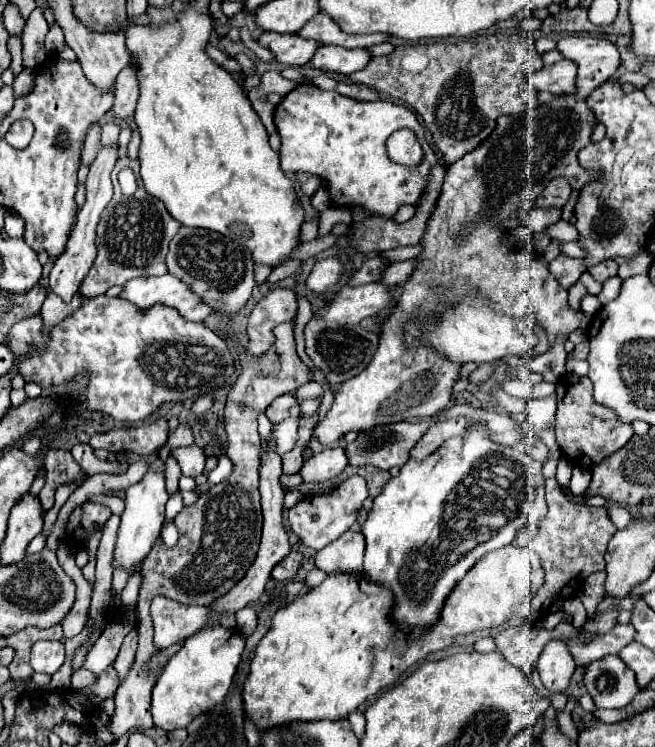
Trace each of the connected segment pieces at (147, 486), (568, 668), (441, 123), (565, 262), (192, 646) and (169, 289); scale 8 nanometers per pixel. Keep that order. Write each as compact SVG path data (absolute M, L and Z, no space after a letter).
M161 459L149 465L147 475L143 481L131 485L125 491L125 511L121 513L121 525L117 533L117 543L115 543L115 557L113 557L113 567L125 569L125 571L135 571L137 565L141 565L147 559L147 553L153 549L153 545L159 539L163 519L165 519L165 503L169 499L167 489L165 489L165 465Z
M551 641L539 657L537 671L543 685L551 693L565 693L575 671L575 663L567 651L567 645L563 645L563 641Z
M495 33L459 43L399 45L387 57L373 57L365 69L351 73L349 79L417 111L443 153L445 165L451 165L491 135L497 117L541 105L535 91L527 87L527 71L541 67L543 61L531 35Z
M559 255L549 263L549 271L559 279L559 283L569 289L573 283L579 281L579 277L587 271L583 265L583 259L571 259L567 255Z
M207 627L189 637L183 649L169 659L153 687L151 715L155 725L165 731L187 727L197 715L219 705L233 683L233 675L241 661L243 647L245 637L225 627Z
M169 273L161 277L131 279L123 285L119 297L137 309L151 309L153 305L173 307L187 321L203 321L213 313L213 309L207 307L197 295L193 295L185 283Z

